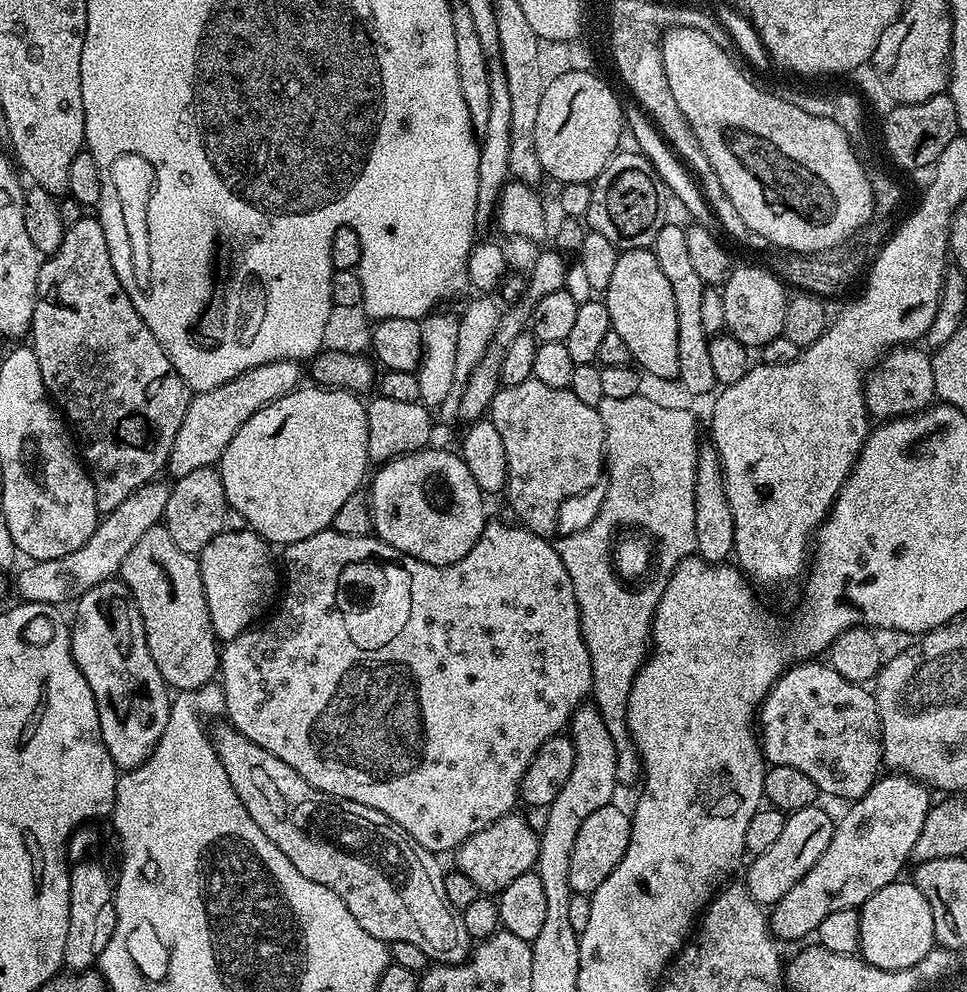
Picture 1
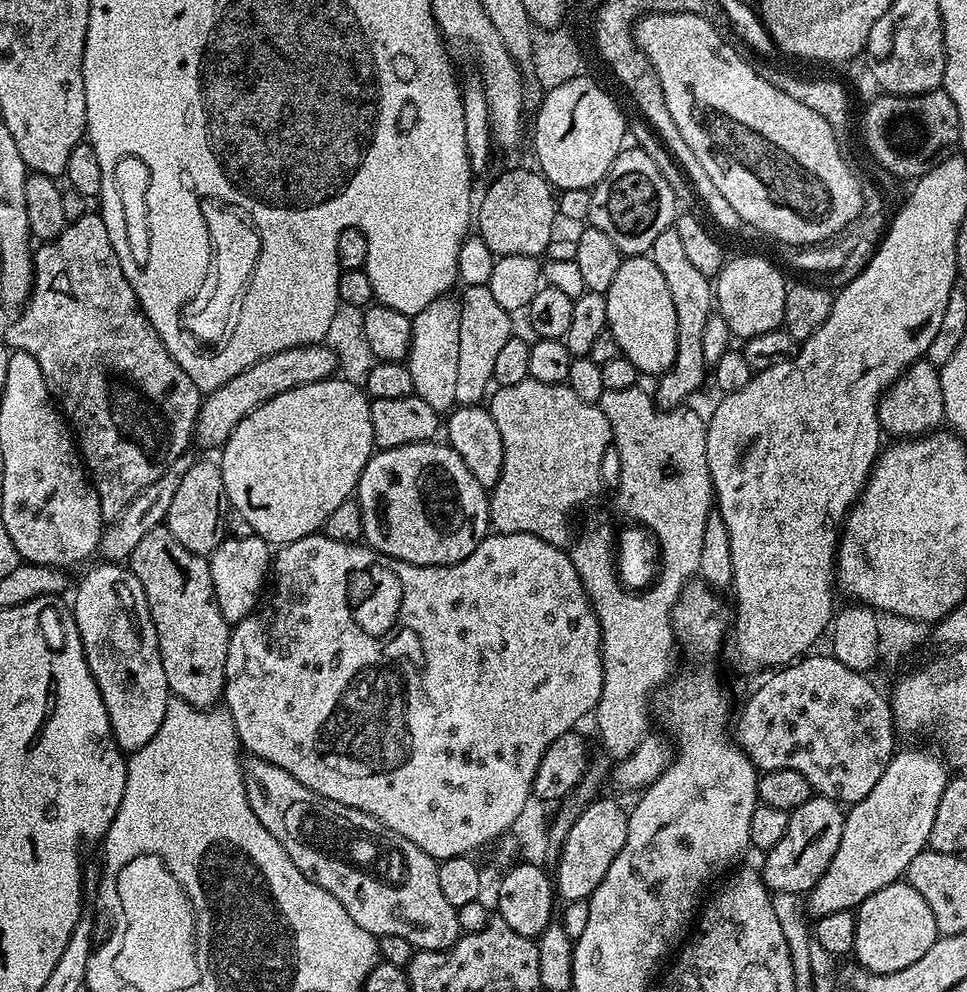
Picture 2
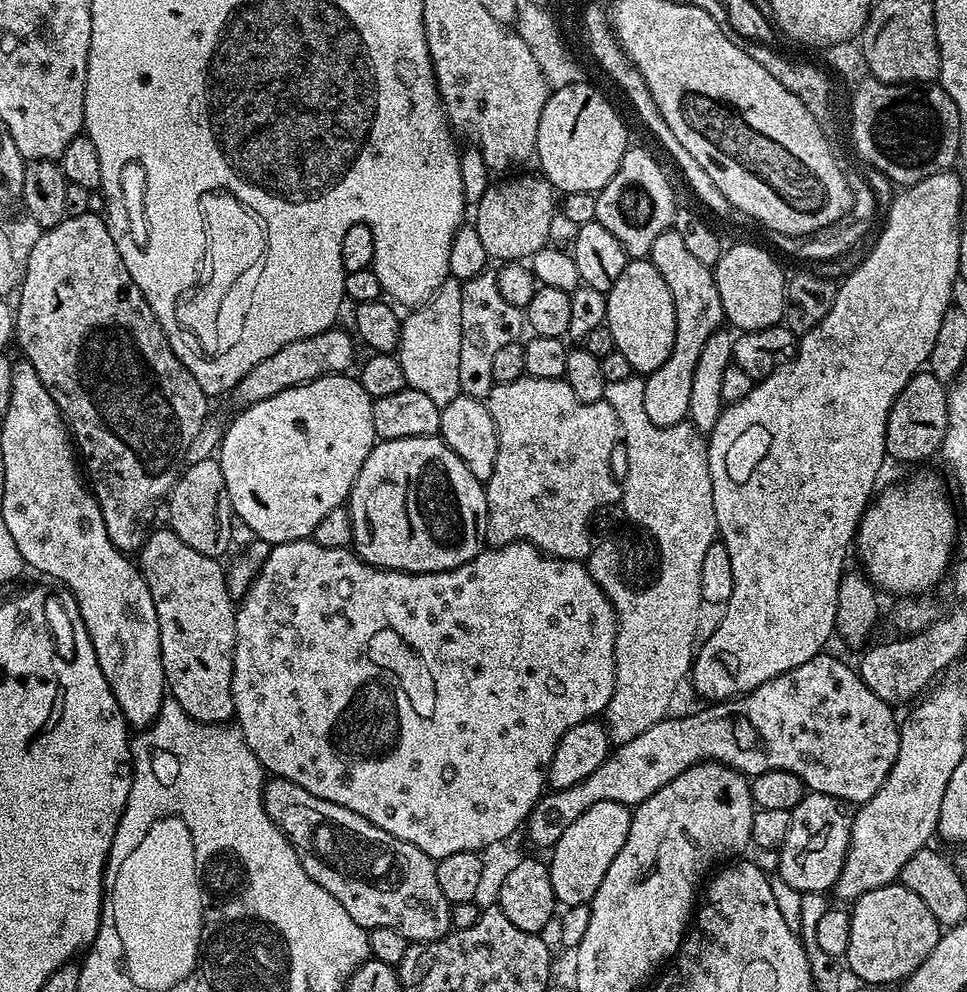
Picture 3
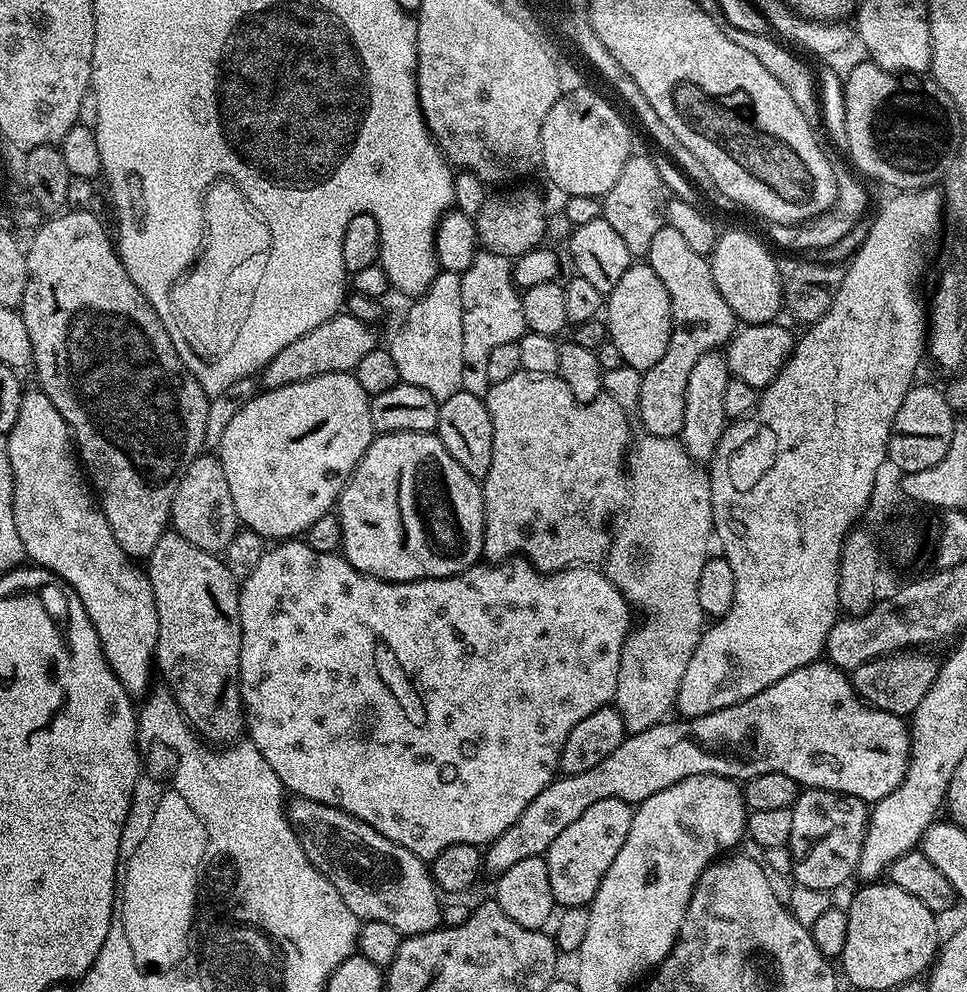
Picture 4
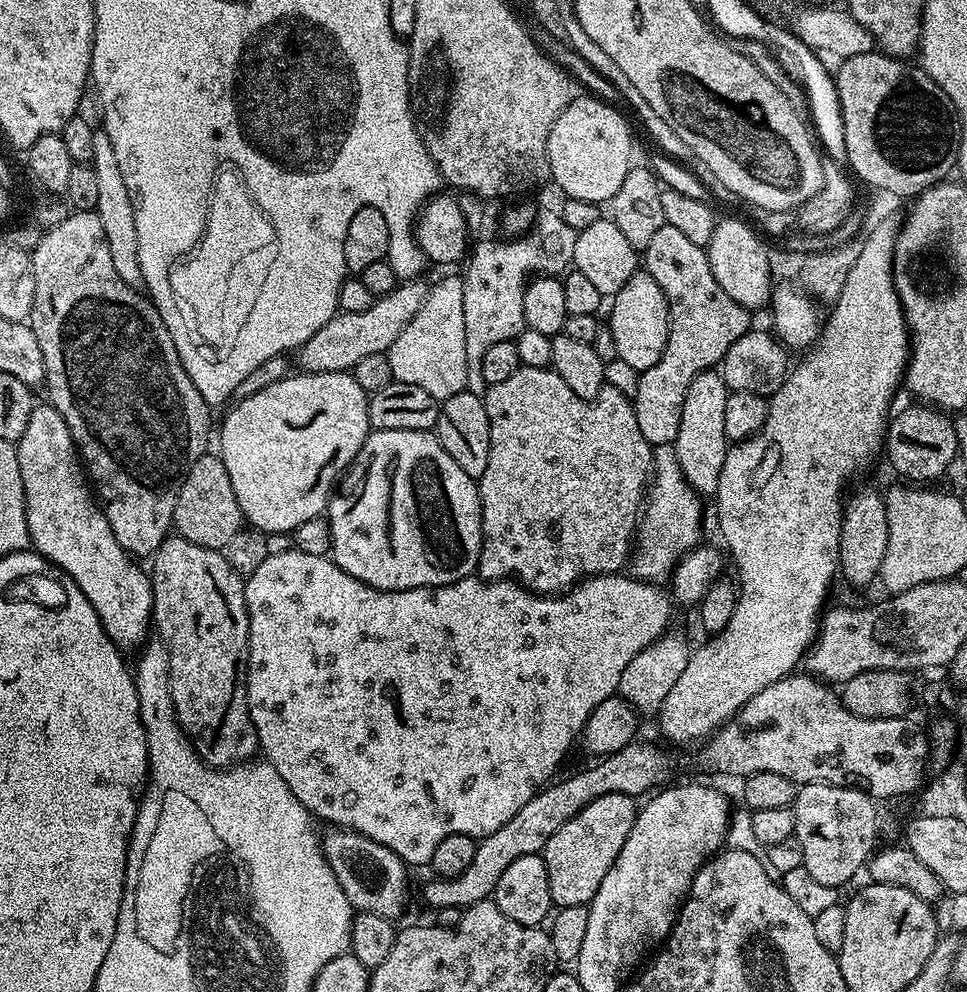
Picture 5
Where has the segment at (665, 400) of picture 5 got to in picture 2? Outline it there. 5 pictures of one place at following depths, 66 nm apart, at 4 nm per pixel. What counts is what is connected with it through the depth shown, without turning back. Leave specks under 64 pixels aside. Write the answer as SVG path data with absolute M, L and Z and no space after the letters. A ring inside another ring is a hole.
M675 227L662 230L662 234L654 238L650 255L662 278L666 278L666 286L670 286L670 298L674 298L674 314L678 314L678 354L674 354L672 371L659 377L659 399L680 402L683 401L680 400L683 396L698 391L704 380L706 384L706 365L702 358L702 329L706 326L706 318L714 315L714 284L687 260Z

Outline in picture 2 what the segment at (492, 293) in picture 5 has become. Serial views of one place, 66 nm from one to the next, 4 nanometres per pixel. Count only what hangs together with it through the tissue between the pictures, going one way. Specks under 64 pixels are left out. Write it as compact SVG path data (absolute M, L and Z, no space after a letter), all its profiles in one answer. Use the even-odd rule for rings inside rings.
M467 285L460 296L460 331L455 383L455 400L459 407L481 403L491 385L495 356L503 343L514 334L513 317L492 297L487 285Z

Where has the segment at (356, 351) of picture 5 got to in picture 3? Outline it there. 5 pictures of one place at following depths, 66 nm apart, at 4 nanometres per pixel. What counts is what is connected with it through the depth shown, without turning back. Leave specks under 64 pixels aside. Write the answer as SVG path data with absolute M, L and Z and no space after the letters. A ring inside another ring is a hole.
M340 326L326 329L322 334L314 334L310 338L298 338L298 342L290 342L290 346L282 346L278 354L270 354L270 358L262 358L242 382L234 389L234 396L241 400L241 405L257 404L266 398L274 398L274 394L282 394L282 390L290 390L299 384L308 384L323 376L338 376L349 371L352 359L356 356L357 341L351 331L343 332Z

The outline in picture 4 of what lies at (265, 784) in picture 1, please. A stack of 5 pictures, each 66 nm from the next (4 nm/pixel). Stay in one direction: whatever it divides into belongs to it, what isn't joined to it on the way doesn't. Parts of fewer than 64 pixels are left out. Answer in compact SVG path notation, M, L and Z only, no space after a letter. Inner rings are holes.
M296 798L287 805L288 819L300 838L300 845L306 850L306 858L310 858L320 873L331 882L334 890L342 894L342 902L354 910L357 920L363 922L386 922L400 932L401 937L417 936L423 932L432 932L442 924L442 900L432 880L429 865L420 860L406 846L398 846L398 842L390 842L378 830L374 830L366 822L346 814L340 808L331 808L313 800Z

